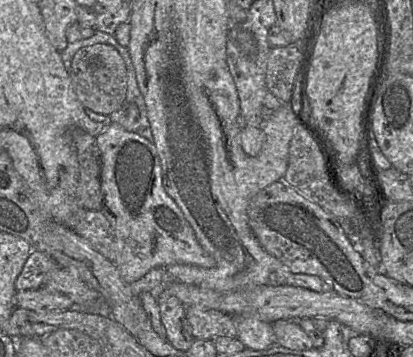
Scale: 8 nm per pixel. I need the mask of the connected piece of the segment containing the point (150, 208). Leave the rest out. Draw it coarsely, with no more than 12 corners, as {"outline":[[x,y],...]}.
{"outline":[[96,136],[103,211],[131,284],[153,268],[212,268],[164,189],[154,143]]}

